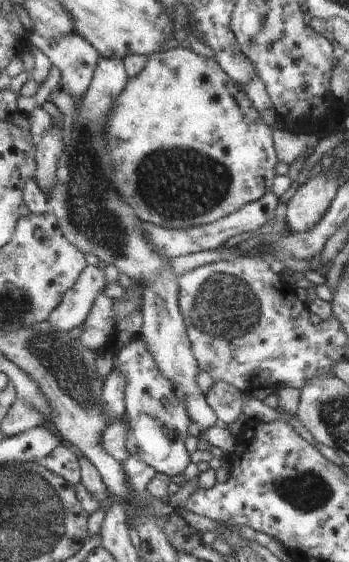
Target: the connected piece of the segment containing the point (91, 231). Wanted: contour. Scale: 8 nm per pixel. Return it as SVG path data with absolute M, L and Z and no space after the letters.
M101 58L90 89L73 119L66 155L58 162L56 184L50 190L52 194L47 197L50 212L58 218L60 230L63 230L68 242L72 242L82 254L94 255L98 260L116 266L133 282L138 280L146 286L143 309L140 311L143 315L140 335L148 342L148 348L152 350L162 374L186 394L186 407L192 421L201 431L206 431L219 425L220 418L208 405L207 396L196 382L201 369L192 351L187 323L180 308L181 276L174 272L170 256L158 254L158 248L152 244L154 240L150 240L144 230L144 220L114 186L118 168L112 160L106 134L112 108L116 108L116 102L126 89L128 80L123 60Z

